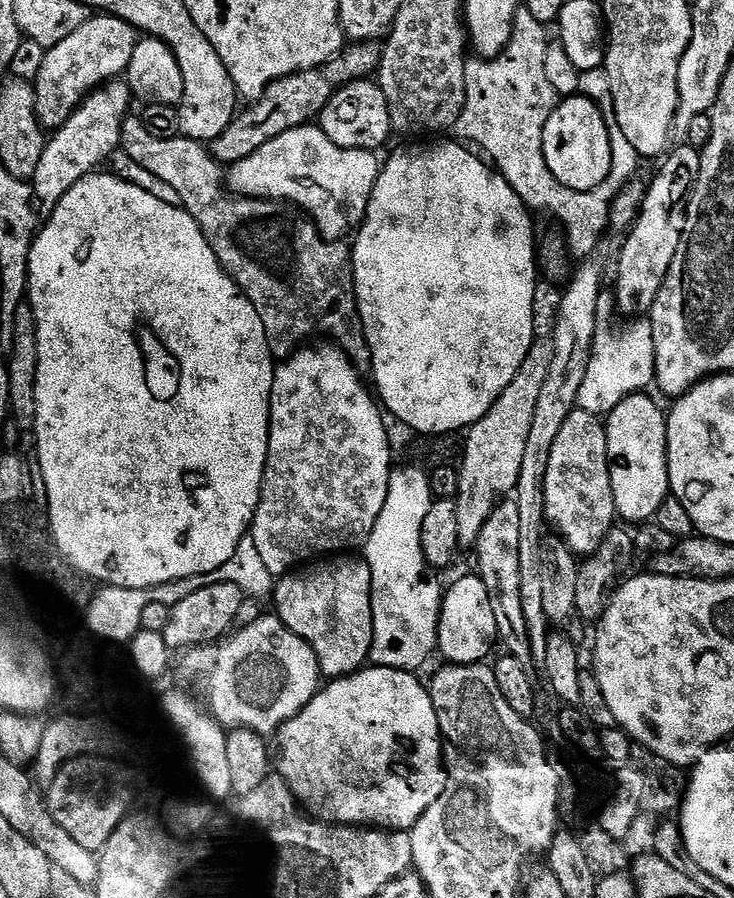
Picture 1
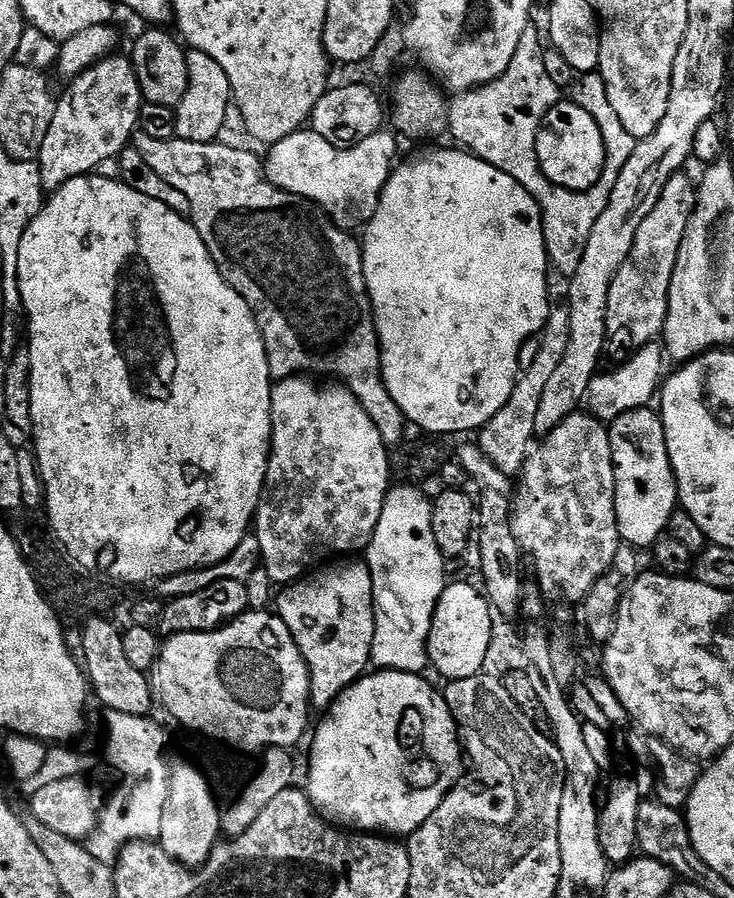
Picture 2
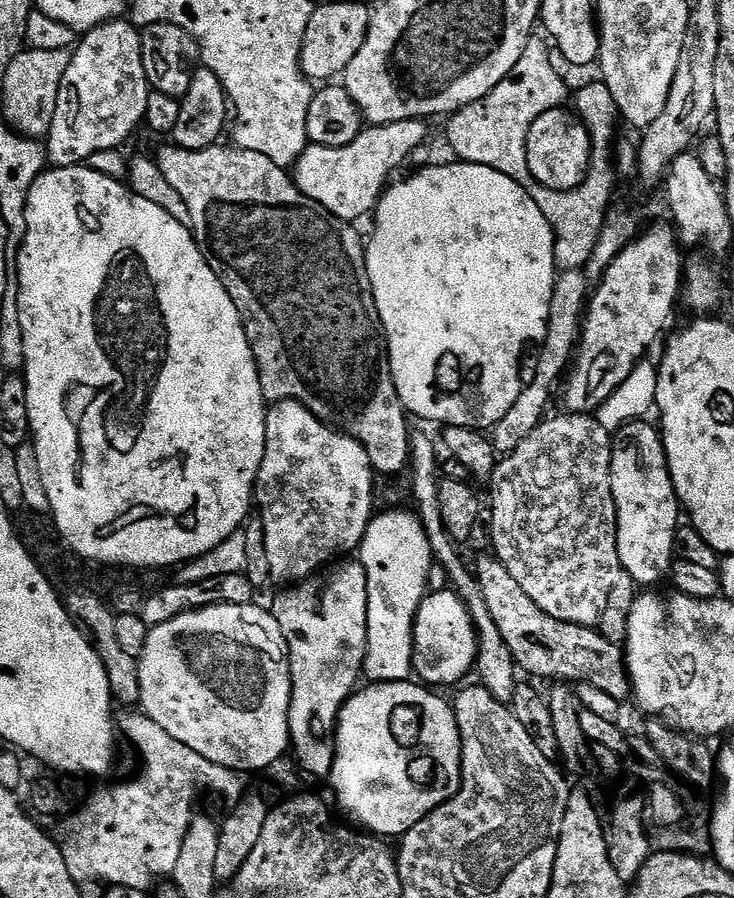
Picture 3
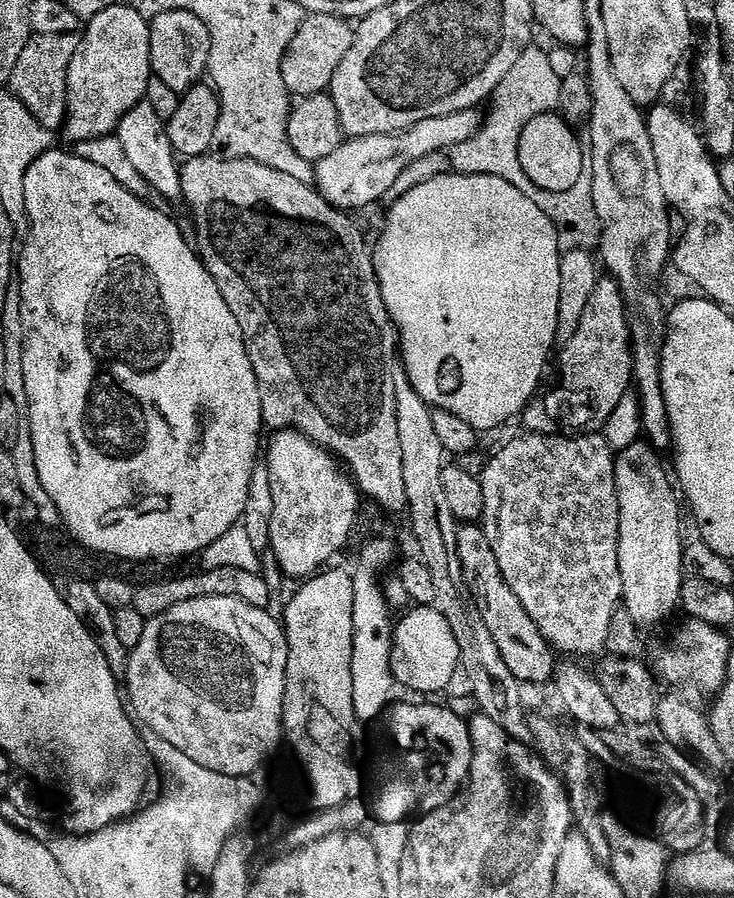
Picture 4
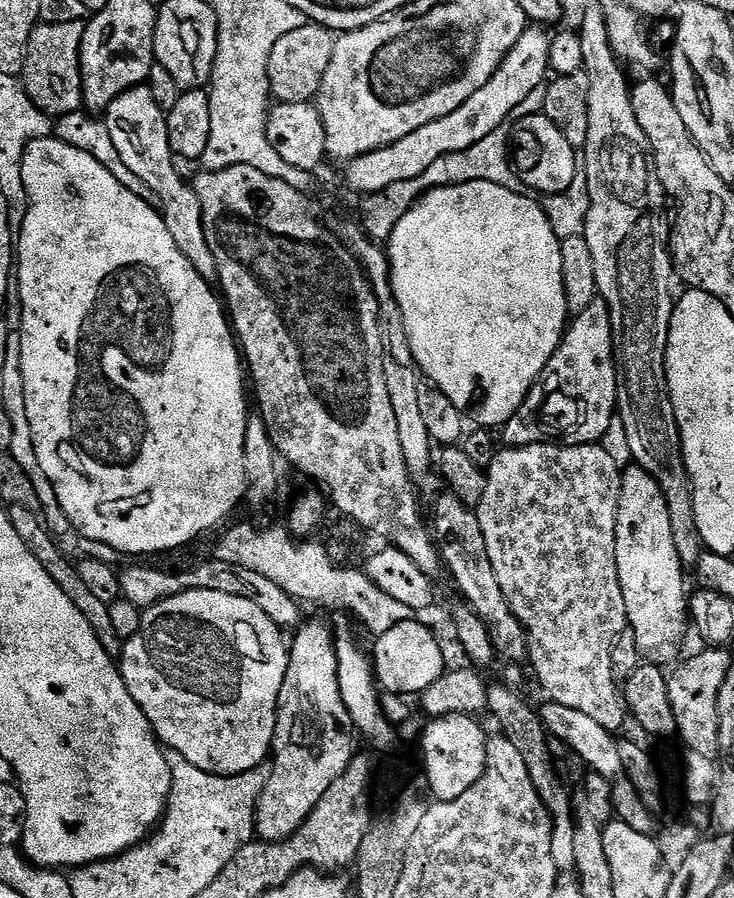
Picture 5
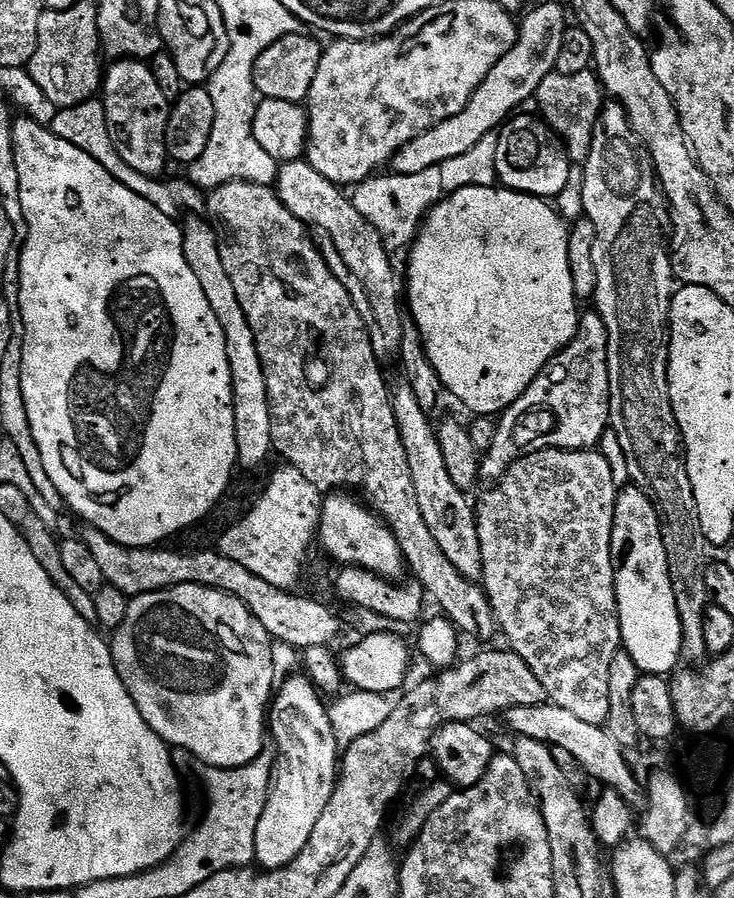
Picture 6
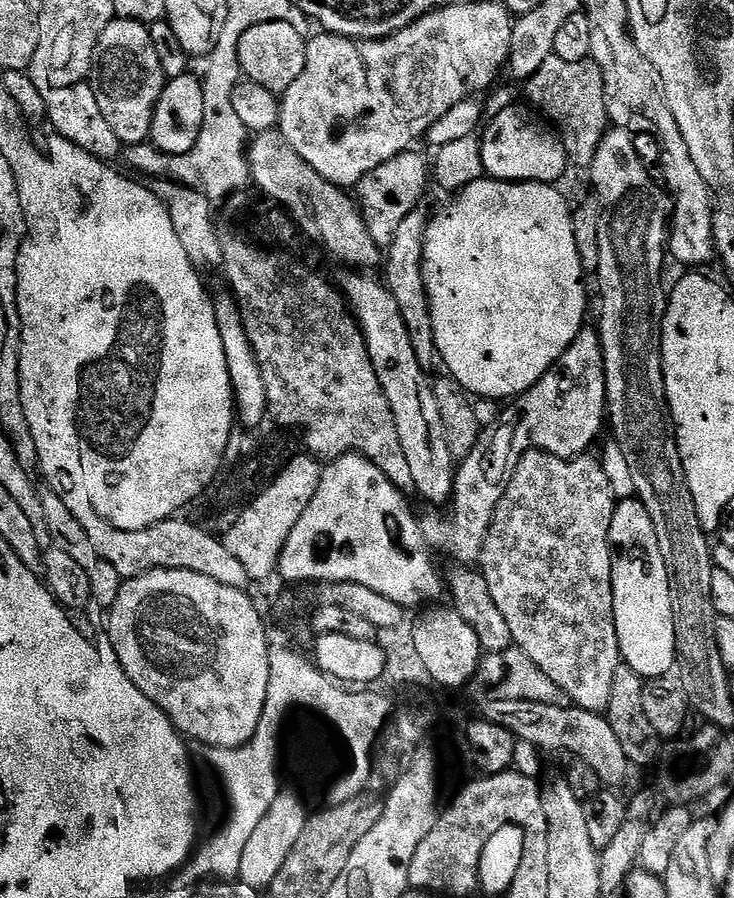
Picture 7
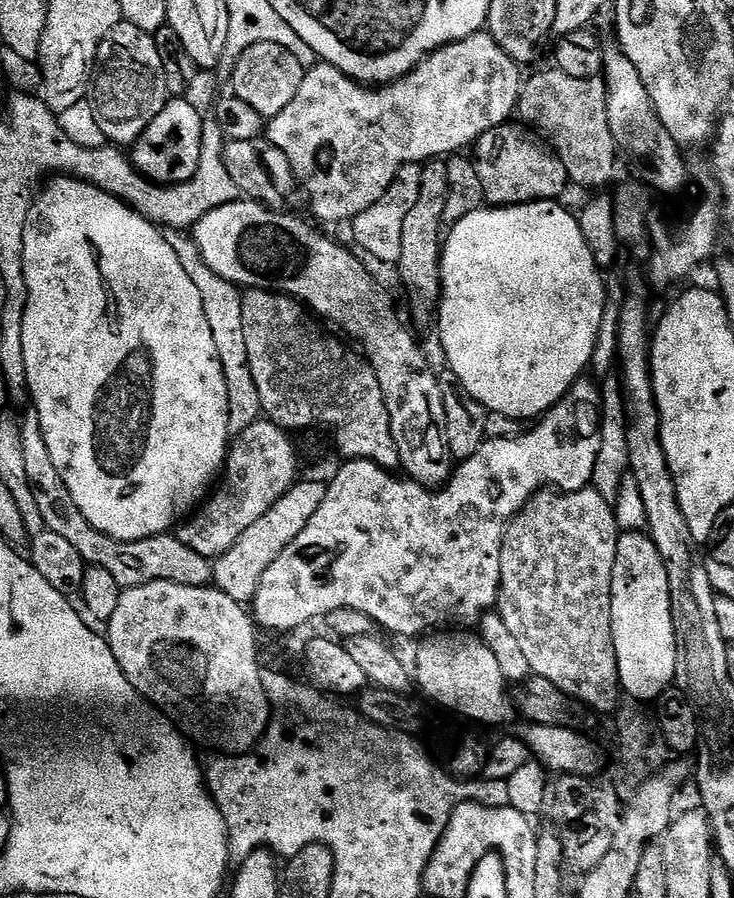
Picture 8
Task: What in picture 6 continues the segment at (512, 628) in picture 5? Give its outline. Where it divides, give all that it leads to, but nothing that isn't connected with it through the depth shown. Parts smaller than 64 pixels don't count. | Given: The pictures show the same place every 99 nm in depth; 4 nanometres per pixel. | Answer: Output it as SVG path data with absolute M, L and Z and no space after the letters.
M404 382L400 389L391 393L392 409L400 427L402 446L406 450L406 462L410 462L410 478L414 478L414 494L418 498L418 510L422 510L422 518L434 534L434 542L442 546L442 554L450 558L454 570L468 580L479 581L484 574L482 566L482 546L478 538L476 525L476 508L468 501L469 497L450 478L446 471L446 461L442 458L442 446L438 446L436 428L433 421L422 414L422 406L418 406L418 398L414 398L411 383Z

